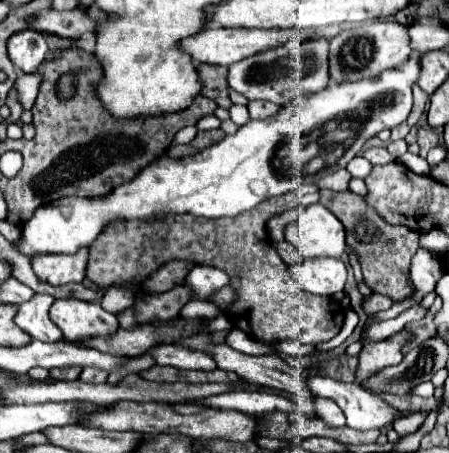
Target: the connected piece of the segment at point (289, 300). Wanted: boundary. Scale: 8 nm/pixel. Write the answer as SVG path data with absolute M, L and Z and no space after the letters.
M287 192L279 198L271 198L267 202L261 202L255 210L247 214L239 214L239 218L217 218L217 220L207 220L207 218L159 218L159 222L117 222L115 226L107 226L103 234L91 244L89 248L89 264L87 264L87 278L95 282L99 288L109 288L117 284L143 284L155 270L159 270L165 262L171 260L185 260L191 264L205 264L205 266L215 266L221 268L223 272L229 274L231 278L231 288L235 290L235 300L231 306L223 312L229 316L229 322L235 322L233 326L243 330L247 336L253 340L263 340L265 344L275 344L283 342L287 338L299 340L303 344L321 344L331 340L333 336L339 334L343 320L345 320L345 310L333 300L333 298L321 298L305 292L289 274L287 264L279 258L273 240L267 234L267 222L271 216L281 214L289 208L297 208L299 200L293 192Z

